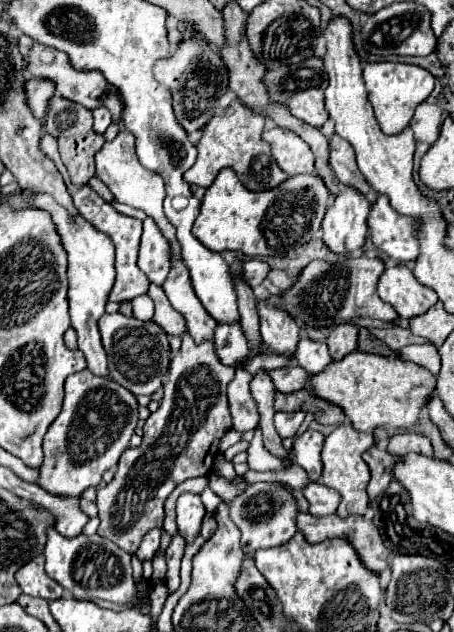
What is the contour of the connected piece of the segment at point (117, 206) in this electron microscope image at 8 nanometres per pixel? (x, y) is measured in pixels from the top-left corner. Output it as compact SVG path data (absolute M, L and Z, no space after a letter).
M112 202L112 206L114 206L114 210L116 212L120 212L120 214L124 214L124 216L132 216L132 218L138 218L138 220L146 220L146 214L142 212L142 210L136 210L136 208L130 208L130 206L124 206L124 204L120 204L120 202Z

